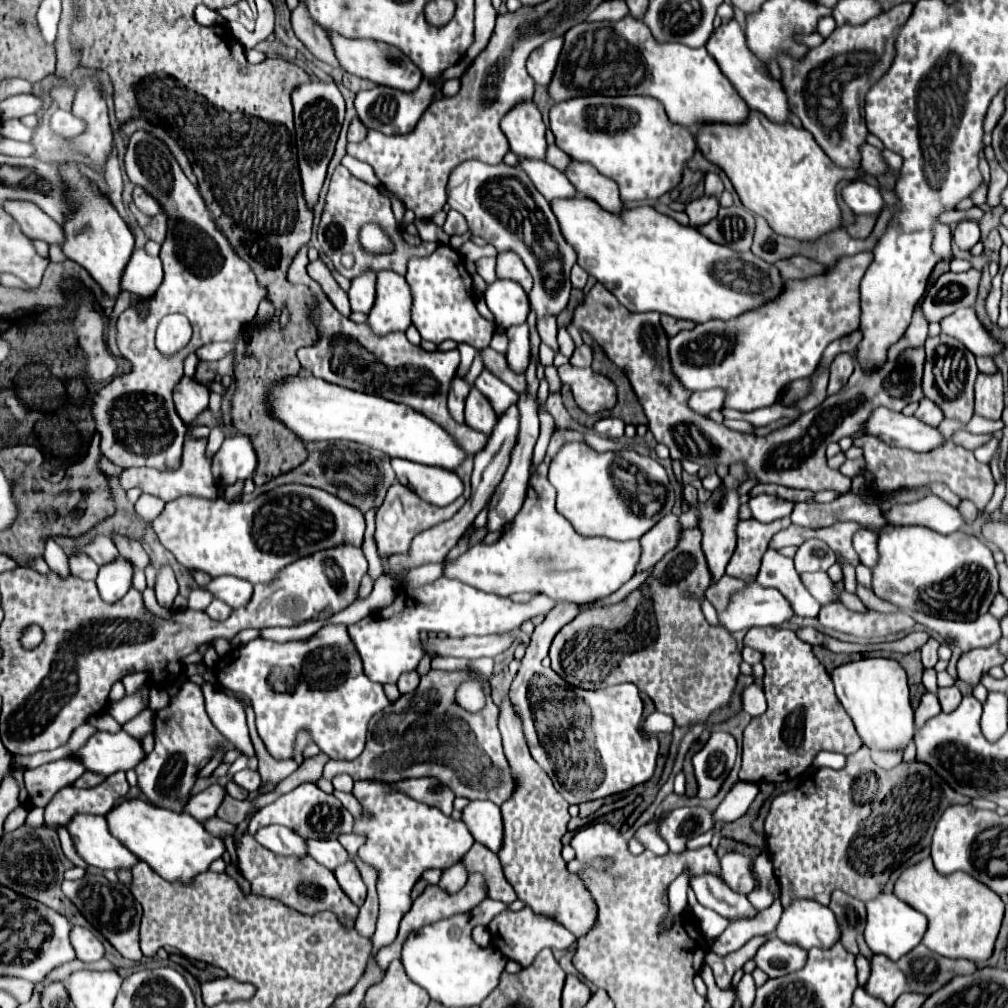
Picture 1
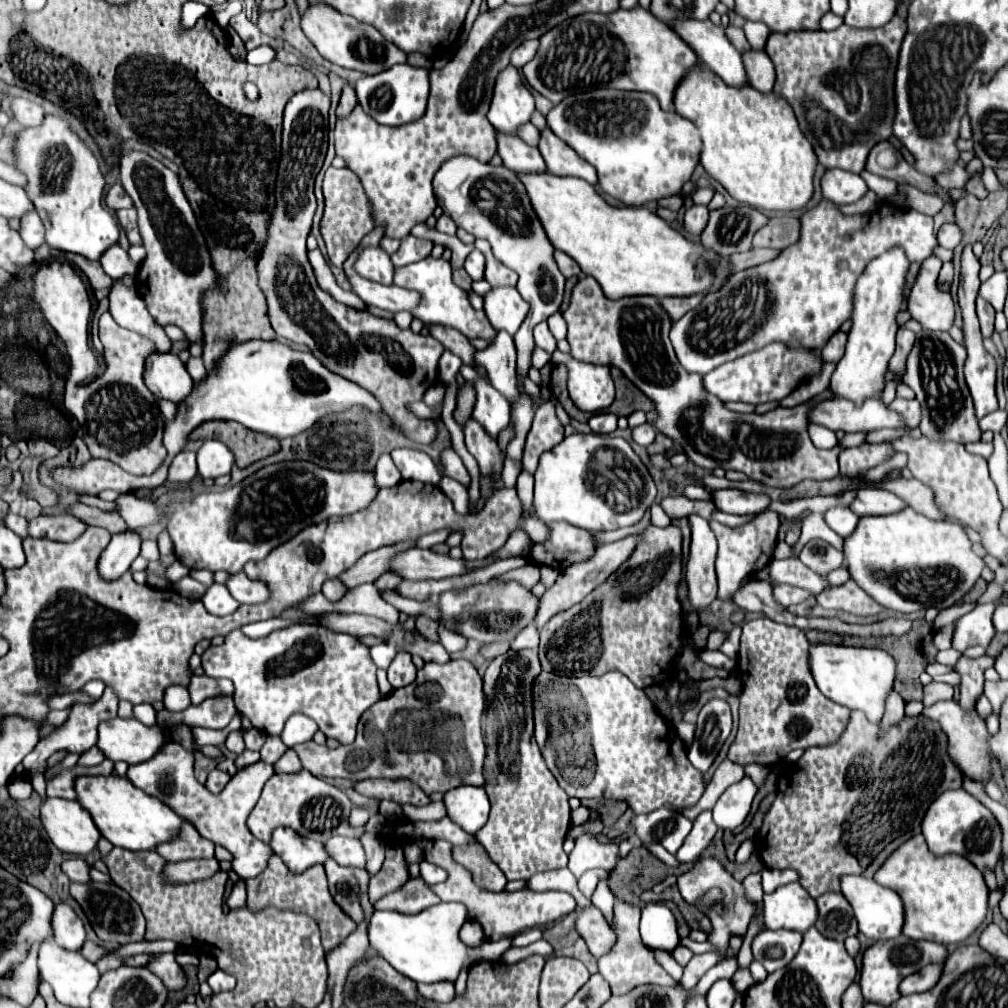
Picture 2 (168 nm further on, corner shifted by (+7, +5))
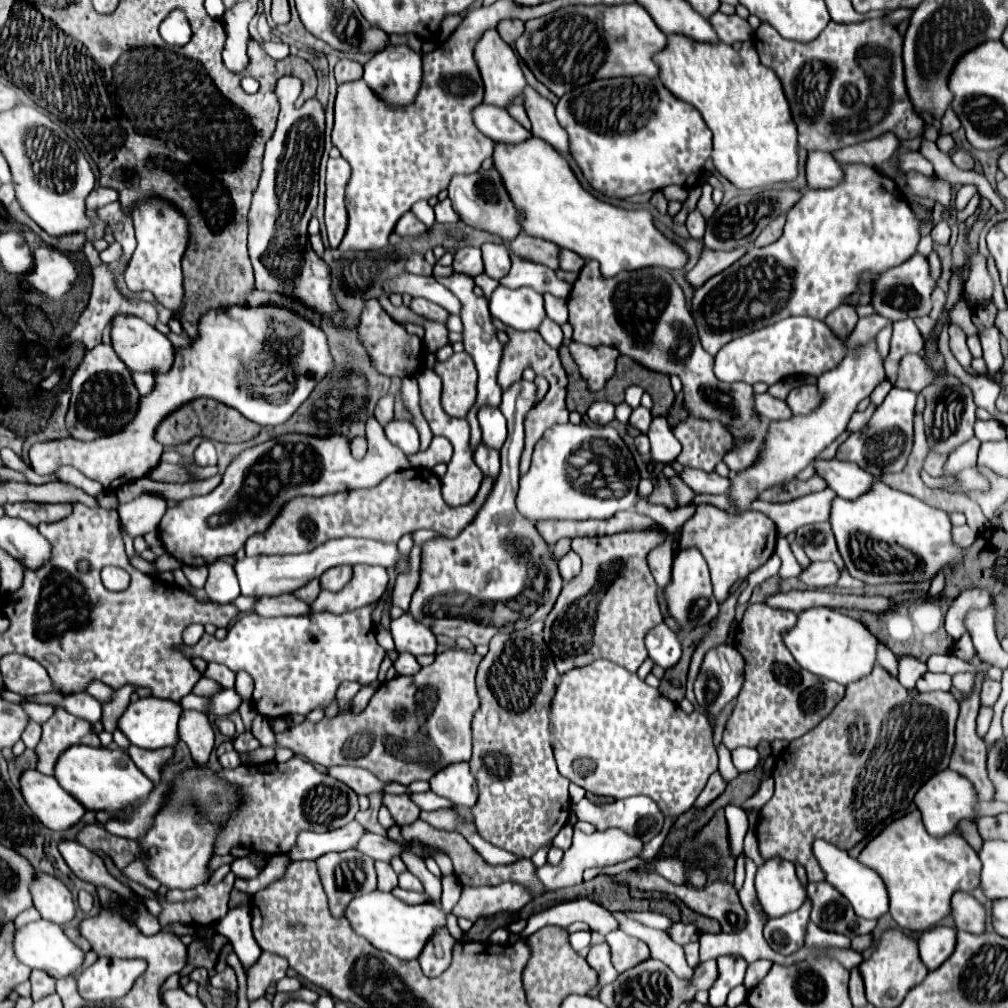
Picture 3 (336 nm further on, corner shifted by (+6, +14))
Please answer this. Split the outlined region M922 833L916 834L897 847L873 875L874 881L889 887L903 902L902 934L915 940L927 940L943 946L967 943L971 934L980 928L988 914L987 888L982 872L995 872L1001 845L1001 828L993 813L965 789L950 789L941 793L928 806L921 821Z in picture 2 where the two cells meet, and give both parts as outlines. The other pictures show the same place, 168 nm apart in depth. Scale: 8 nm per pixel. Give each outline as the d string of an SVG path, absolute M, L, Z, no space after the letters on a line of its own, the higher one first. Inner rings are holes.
M950 789L936 797L924 813L920 826L928 848L935 856L963 855L980 871L995 872L1002 834L999 822L983 803L965 789Z
M922 833L897 847L877 869L873 879L899 895L904 912L902 934L911 939L933 941L950 947L967 943L988 914L990 890L982 871L963 855L935 856Z

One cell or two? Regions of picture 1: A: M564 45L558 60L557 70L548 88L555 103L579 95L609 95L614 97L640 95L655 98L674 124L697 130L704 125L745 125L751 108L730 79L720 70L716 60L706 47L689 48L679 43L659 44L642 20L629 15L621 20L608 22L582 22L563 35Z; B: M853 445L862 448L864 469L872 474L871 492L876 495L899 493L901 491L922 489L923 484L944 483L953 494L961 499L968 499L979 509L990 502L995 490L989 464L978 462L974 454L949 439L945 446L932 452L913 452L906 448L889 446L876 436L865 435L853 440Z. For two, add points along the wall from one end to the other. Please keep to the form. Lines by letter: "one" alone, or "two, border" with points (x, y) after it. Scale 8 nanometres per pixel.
A: one
B: one

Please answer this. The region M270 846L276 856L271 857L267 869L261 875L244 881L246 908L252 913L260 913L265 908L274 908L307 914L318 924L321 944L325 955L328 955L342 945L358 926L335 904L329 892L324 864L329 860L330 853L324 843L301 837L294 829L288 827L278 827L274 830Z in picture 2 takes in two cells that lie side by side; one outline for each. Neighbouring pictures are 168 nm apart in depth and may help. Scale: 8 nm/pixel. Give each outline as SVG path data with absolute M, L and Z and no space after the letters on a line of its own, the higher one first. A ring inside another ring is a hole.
M288 827L274 830L270 846L276 856L295 874L310 869L312 865L325 864L330 858L324 843L301 837Z
M279 856L271 857L268 867L255 878L244 881L246 886L246 908L260 913L265 908L307 914L316 921L320 929L321 944L325 955L334 951L357 929L355 922L335 904L328 889L324 864L312 865L310 869L295 874L287 868Z

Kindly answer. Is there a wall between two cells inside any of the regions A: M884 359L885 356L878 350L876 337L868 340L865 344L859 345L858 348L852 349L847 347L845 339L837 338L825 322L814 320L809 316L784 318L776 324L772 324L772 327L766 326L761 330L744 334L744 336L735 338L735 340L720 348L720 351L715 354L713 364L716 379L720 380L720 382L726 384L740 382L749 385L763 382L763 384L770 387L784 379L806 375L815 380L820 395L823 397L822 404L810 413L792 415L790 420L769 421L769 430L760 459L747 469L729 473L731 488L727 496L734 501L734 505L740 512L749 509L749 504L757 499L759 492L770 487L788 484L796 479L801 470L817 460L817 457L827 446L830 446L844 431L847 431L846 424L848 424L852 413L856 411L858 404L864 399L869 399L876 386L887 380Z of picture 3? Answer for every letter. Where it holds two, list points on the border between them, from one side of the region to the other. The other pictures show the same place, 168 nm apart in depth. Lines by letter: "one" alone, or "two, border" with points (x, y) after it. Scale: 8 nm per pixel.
A: two, border (854, 350), (849, 352), (839, 364), (825, 371), (815, 380)

